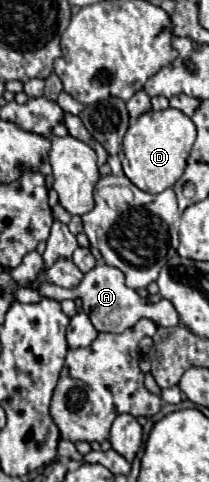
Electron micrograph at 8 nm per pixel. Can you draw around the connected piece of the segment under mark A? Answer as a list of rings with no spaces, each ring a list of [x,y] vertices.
[[[98,264],[94,266],[88,274],[84,274],[82,282],[76,286],[76,288],[60,288],[60,286],[54,286],[54,284],[44,284],[40,286],[42,296],[46,298],[52,298],[52,300],[66,300],[66,298],[80,298],[82,300],[82,310],[88,314],[88,318],[92,320],[94,328],[98,332],[114,332],[114,334],[120,334],[128,328],[132,328],[140,318],[148,318],[152,320],[156,326],[161,327],[174,327],[179,325],[179,316],[174,306],[169,300],[158,300],[158,302],[148,302],[146,298],[142,298],[136,290],[128,288],[124,282],[122,282],[122,272],[118,268],[112,268],[112,266],[106,266],[106,264]]]

